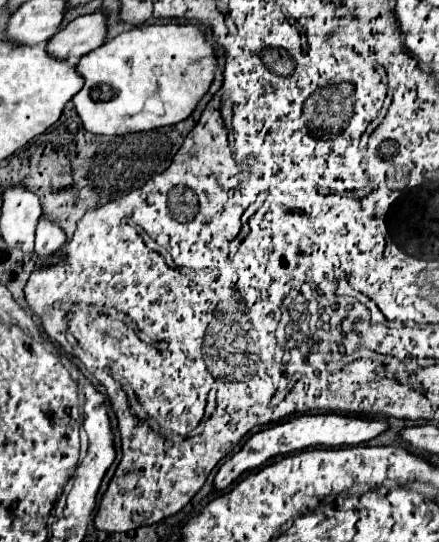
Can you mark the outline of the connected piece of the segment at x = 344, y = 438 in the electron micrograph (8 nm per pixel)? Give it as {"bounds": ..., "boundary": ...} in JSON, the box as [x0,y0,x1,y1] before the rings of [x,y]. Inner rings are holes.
{"bounds":[214,414,390,490],"boundary":[[[300,414],[296,418],[290,418],[282,424],[276,424],[272,428],[264,428],[256,434],[252,434],[248,438],[248,442],[240,448],[240,452],[236,452],[230,460],[226,460],[220,470],[216,472],[214,478],[214,486],[218,490],[226,490],[240,474],[254,470],[258,466],[262,466],[266,460],[274,458],[276,454],[288,454],[288,452],[298,452],[298,450],[306,450],[306,448],[314,448],[314,446],[328,446],[328,448],[336,448],[336,446],[356,446],[362,442],[368,442],[376,436],[380,436],[382,432],[386,432],[390,428],[390,424],[386,420],[366,420],[366,418],[358,418],[358,416],[342,416],[342,414]]]}

